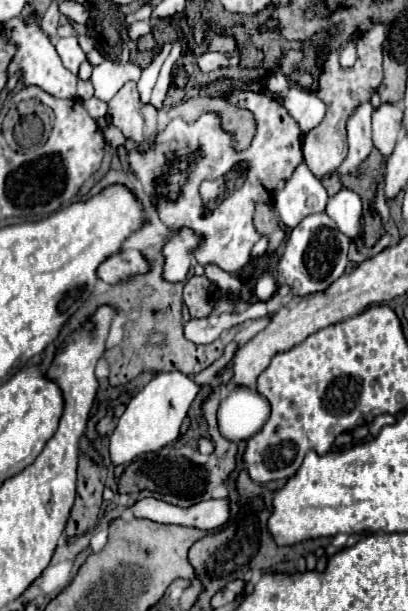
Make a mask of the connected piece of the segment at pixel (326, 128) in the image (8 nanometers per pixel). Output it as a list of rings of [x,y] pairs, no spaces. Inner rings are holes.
[[[377,24],[365,34],[355,38],[357,42],[357,62],[353,68],[341,68],[339,66],[339,50],[329,52],[327,60],[323,62],[321,74],[319,74],[319,98],[327,104],[327,114],[323,122],[311,130],[303,142],[303,156],[309,170],[315,174],[317,180],[325,186],[329,196],[335,196],[335,192],[341,190],[337,168],[347,156],[347,116],[359,108],[359,104],[369,102],[379,84],[383,82],[383,42],[385,42],[385,24]]]

